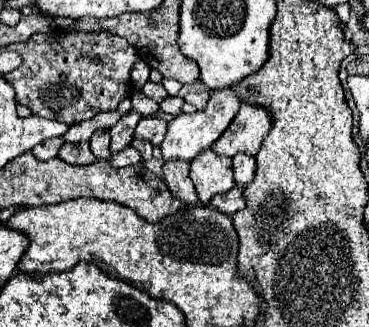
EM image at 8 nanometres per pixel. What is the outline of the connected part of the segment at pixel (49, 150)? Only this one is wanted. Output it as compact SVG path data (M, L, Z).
M52 137L48 141L42 141L40 145L36 145L36 149L32 149L34 157L40 161L48 161L52 157L58 157L60 147L64 145L64 137Z

